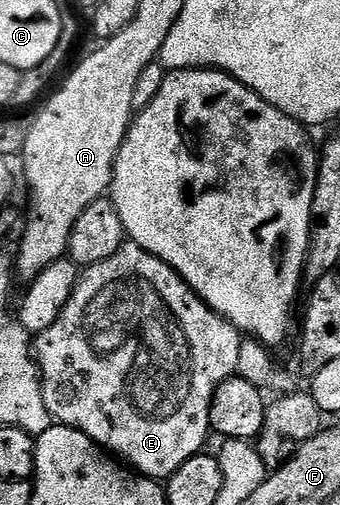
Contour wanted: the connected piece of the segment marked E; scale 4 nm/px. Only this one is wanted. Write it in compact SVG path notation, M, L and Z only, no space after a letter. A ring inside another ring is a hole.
M126 241L115 255L85 268L79 274L72 297L68 301L68 305L64 305L60 317L56 317L56 321L52 325L48 325L48 329L33 336L32 354L38 364L38 374L42 379L44 405L48 409L51 420L57 421L63 427L75 427L97 446L109 452L111 456L117 457L119 460L127 459L127 461L122 461L129 464L139 476L155 481L165 481L170 478L172 473L176 473L176 469L180 469L180 465L184 465L184 461L199 454L205 448L202 446L205 445L206 438L211 438L210 406L212 397L219 385L235 374L242 340L243 336L240 332L207 306L202 298L167 263L160 261L152 253L140 249L135 243Z

